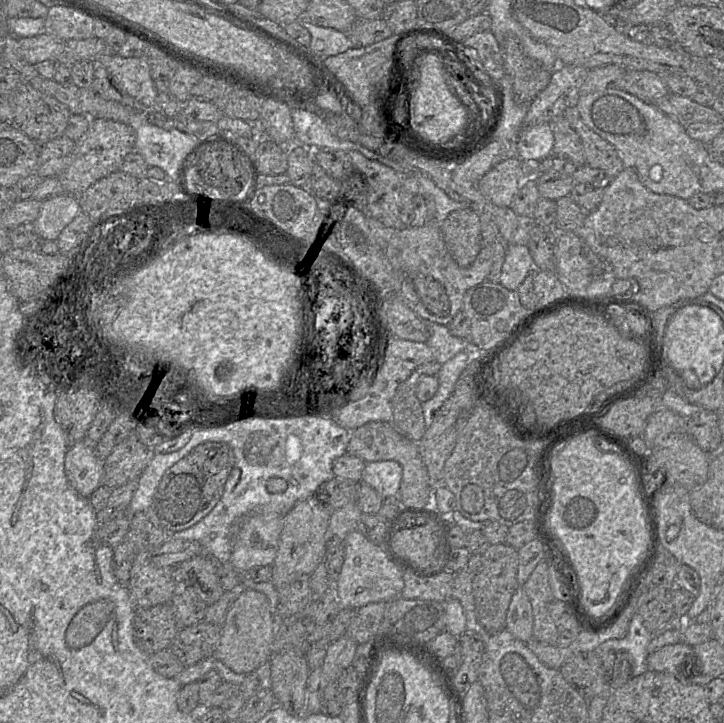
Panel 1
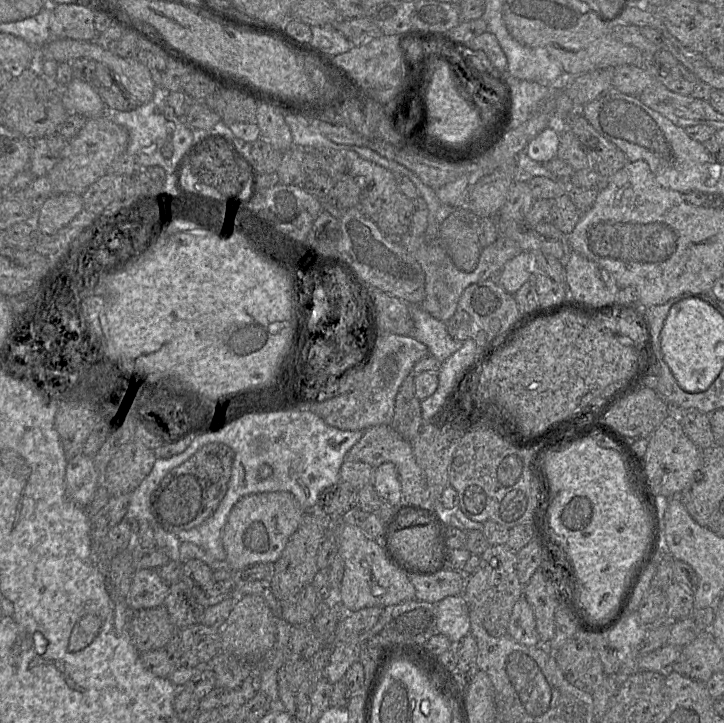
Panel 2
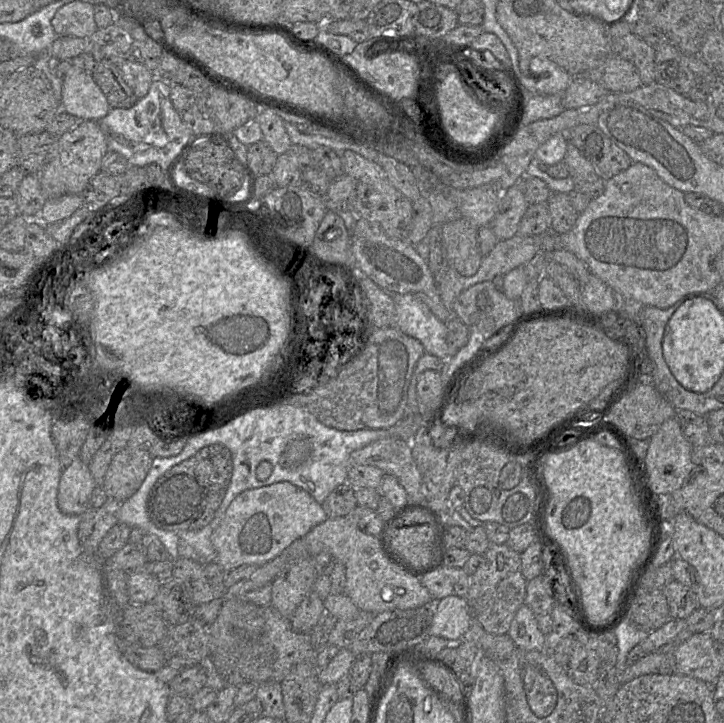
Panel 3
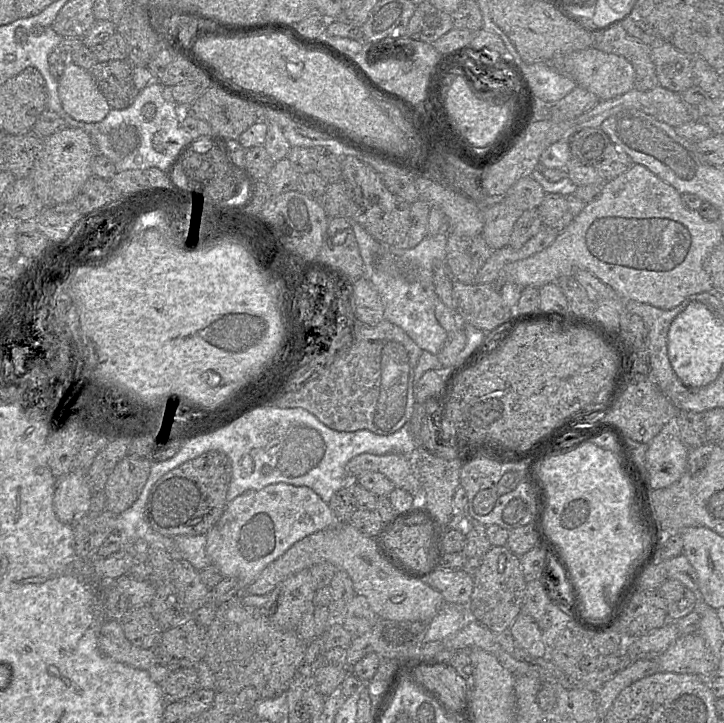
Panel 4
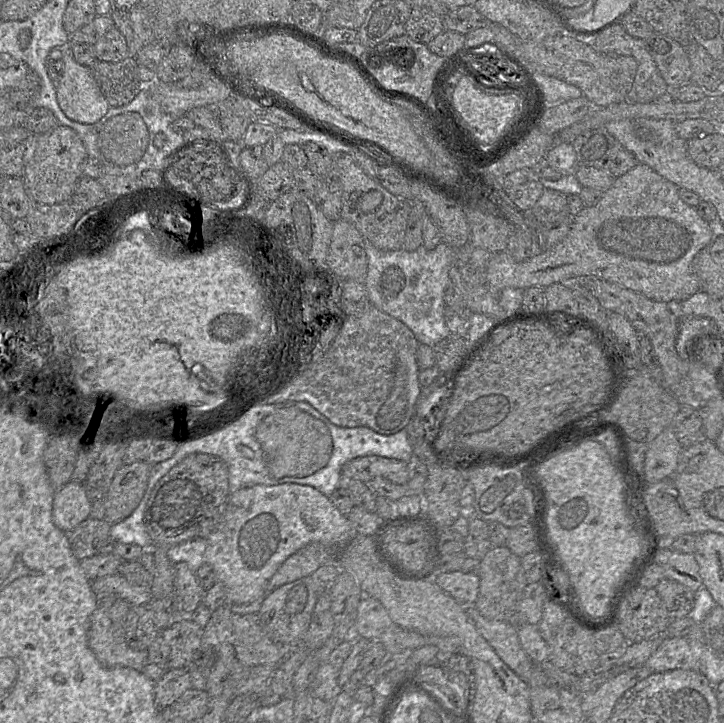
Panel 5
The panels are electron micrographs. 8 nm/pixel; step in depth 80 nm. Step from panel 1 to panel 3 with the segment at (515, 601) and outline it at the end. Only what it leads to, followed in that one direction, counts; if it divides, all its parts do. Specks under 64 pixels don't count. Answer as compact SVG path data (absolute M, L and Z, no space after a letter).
M523 604L513 618L508 635L515 645L524 650L544 651L545 635L538 626L532 610Z

